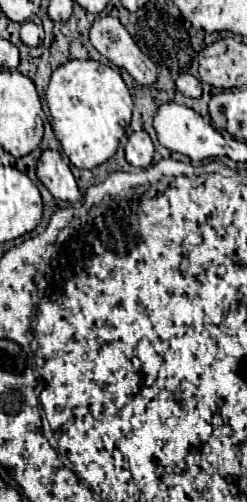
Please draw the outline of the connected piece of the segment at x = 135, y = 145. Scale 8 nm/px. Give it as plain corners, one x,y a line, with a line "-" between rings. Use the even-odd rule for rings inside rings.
145,131
133,133
125,145
125,157
133,167
149,167
153,161
153,153
153,141

